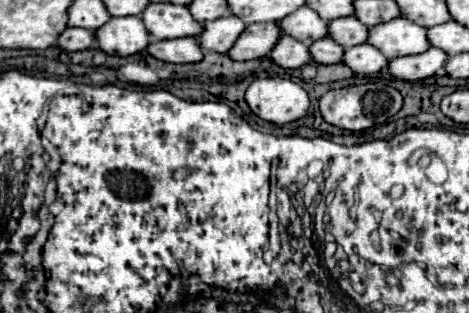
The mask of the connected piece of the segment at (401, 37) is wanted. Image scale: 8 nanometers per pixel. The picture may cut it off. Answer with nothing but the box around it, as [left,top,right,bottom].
[370,18,432,60]

